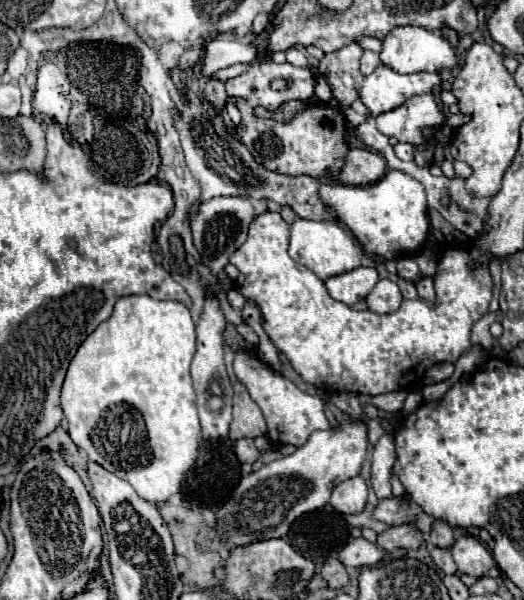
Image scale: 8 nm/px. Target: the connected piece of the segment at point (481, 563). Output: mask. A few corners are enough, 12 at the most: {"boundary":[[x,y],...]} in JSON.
{"boundary":[[460,536],[450,552],[458,570],[474,578],[494,566],[488,548]]}

